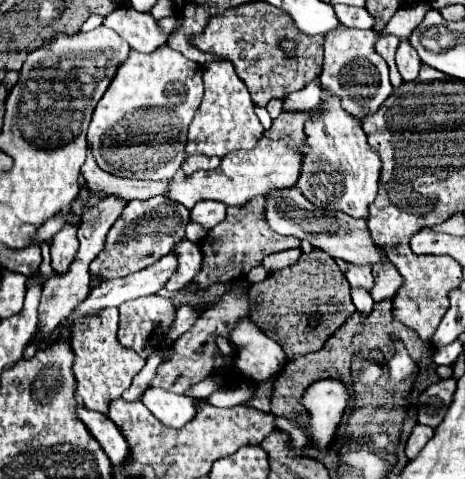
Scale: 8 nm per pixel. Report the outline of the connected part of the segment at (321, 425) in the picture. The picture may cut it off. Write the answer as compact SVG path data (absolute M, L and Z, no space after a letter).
M336 379L316 381L304 393L304 407L310 413L310 421L306 425L302 425L302 423L296 423L296 421L288 421L284 417L276 417L276 427L280 431L288 431L288 435L292 437L292 443L294 443L294 449L296 449L298 455L304 455L302 449L304 449L304 445L308 441L308 435L310 435L310 439L314 441L314 445L318 449L326 449L332 443L332 439L334 439L336 427L338 427L338 423L342 419L342 413L344 413L346 405L348 405L348 389L340 381L336 381Z

